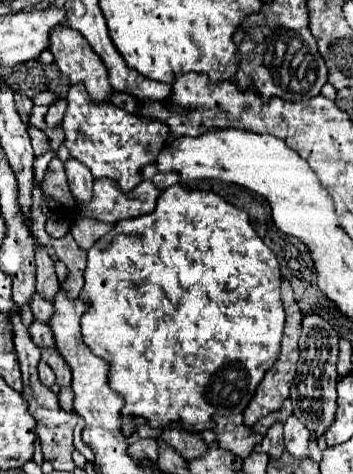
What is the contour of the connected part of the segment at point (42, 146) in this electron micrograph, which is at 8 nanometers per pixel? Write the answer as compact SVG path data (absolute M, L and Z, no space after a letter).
M29 129L29 137L31 137L31 143L33 143L33 151L35 151L35 157L41 157L49 151L49 141L47 141L47 135L39 129Z

